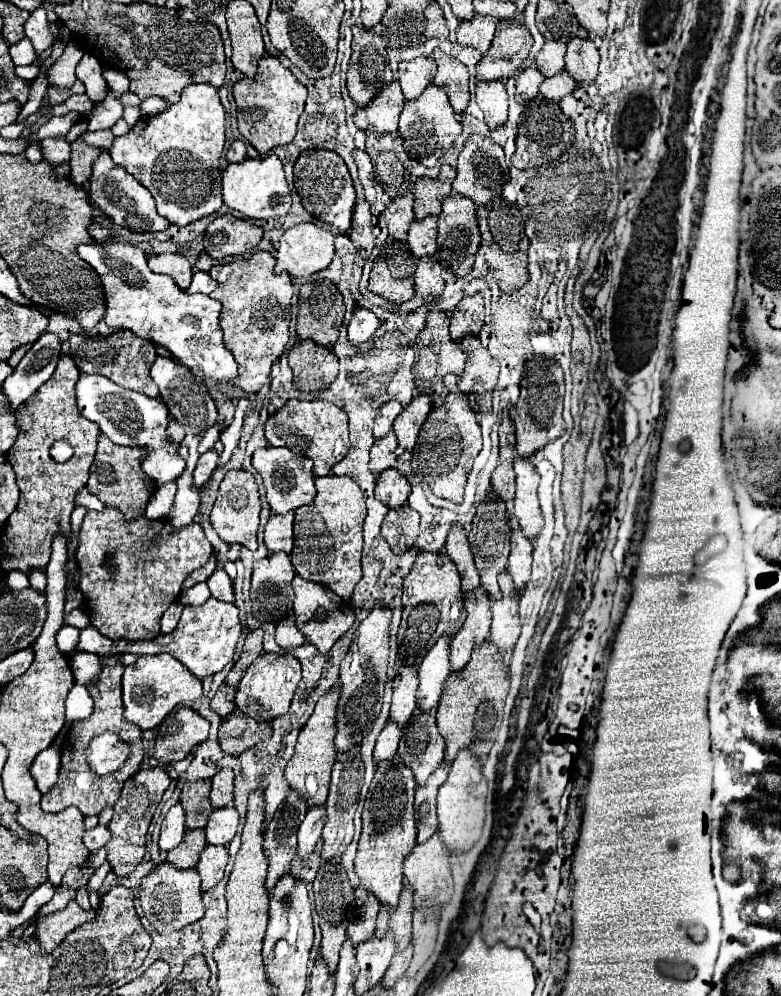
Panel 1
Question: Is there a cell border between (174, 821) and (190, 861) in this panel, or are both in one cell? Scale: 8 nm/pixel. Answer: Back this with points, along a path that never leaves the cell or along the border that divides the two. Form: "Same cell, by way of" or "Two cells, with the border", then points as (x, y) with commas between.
Two cells, with the border (168, 852), (176, 848), (176, 846), (180, 842), (182, 842), (184, 834), (187, 832), (187, 830)

